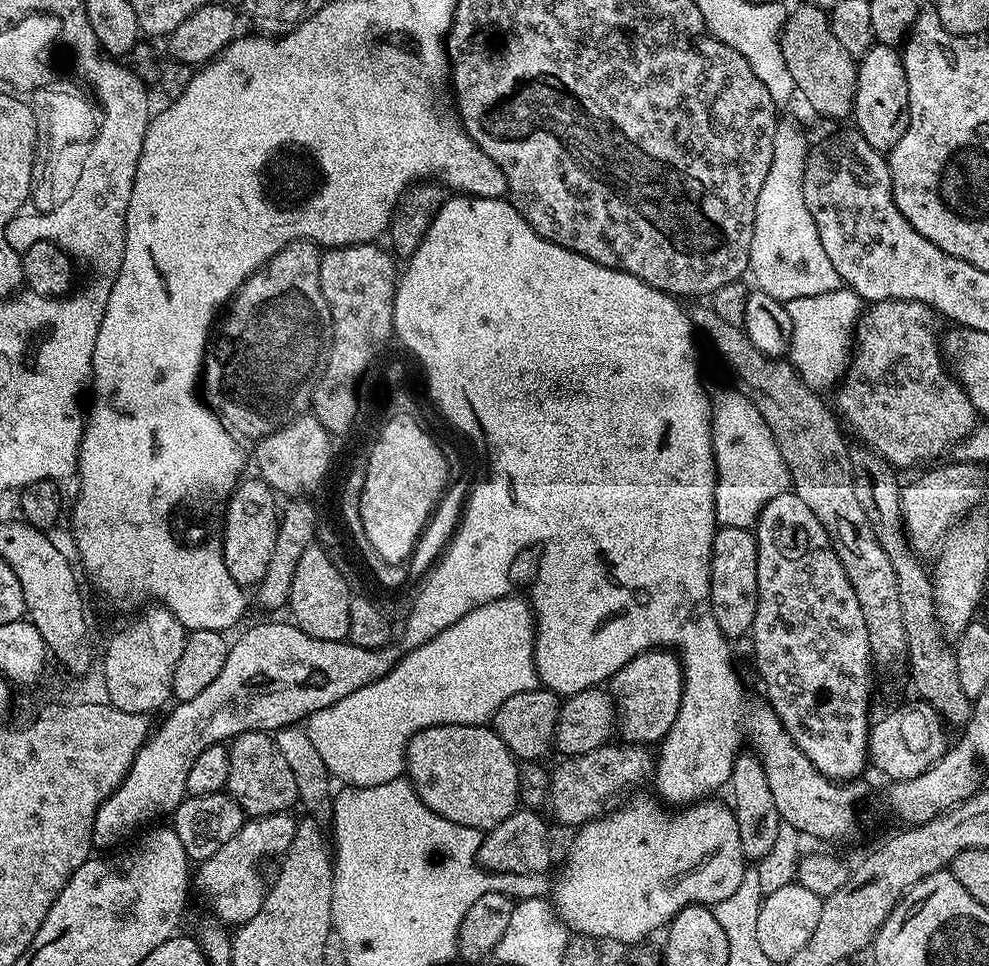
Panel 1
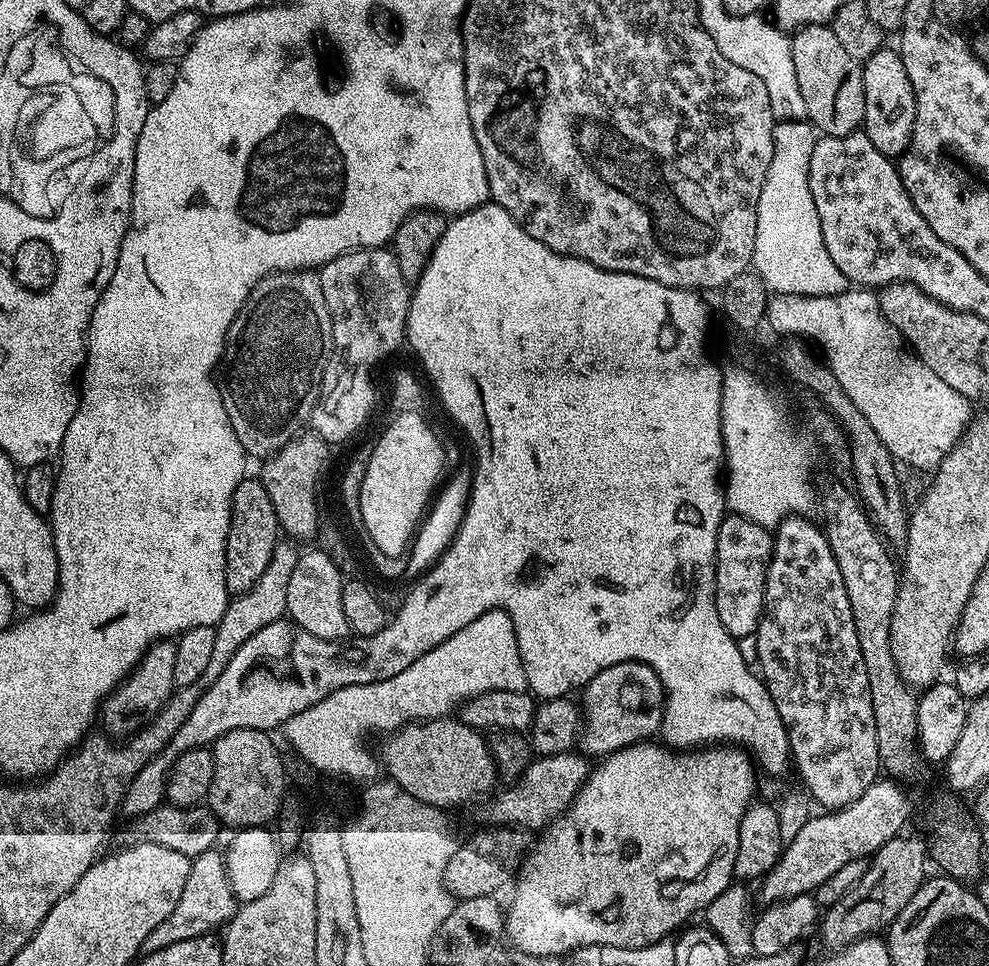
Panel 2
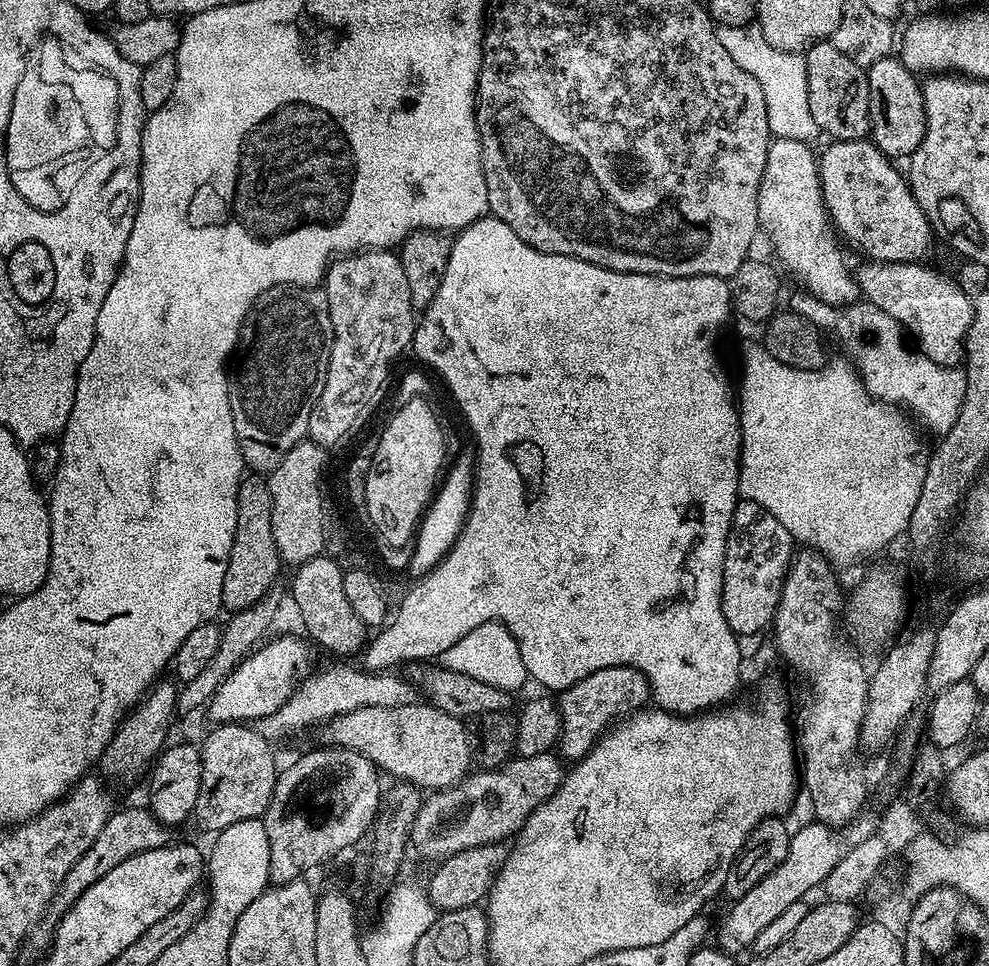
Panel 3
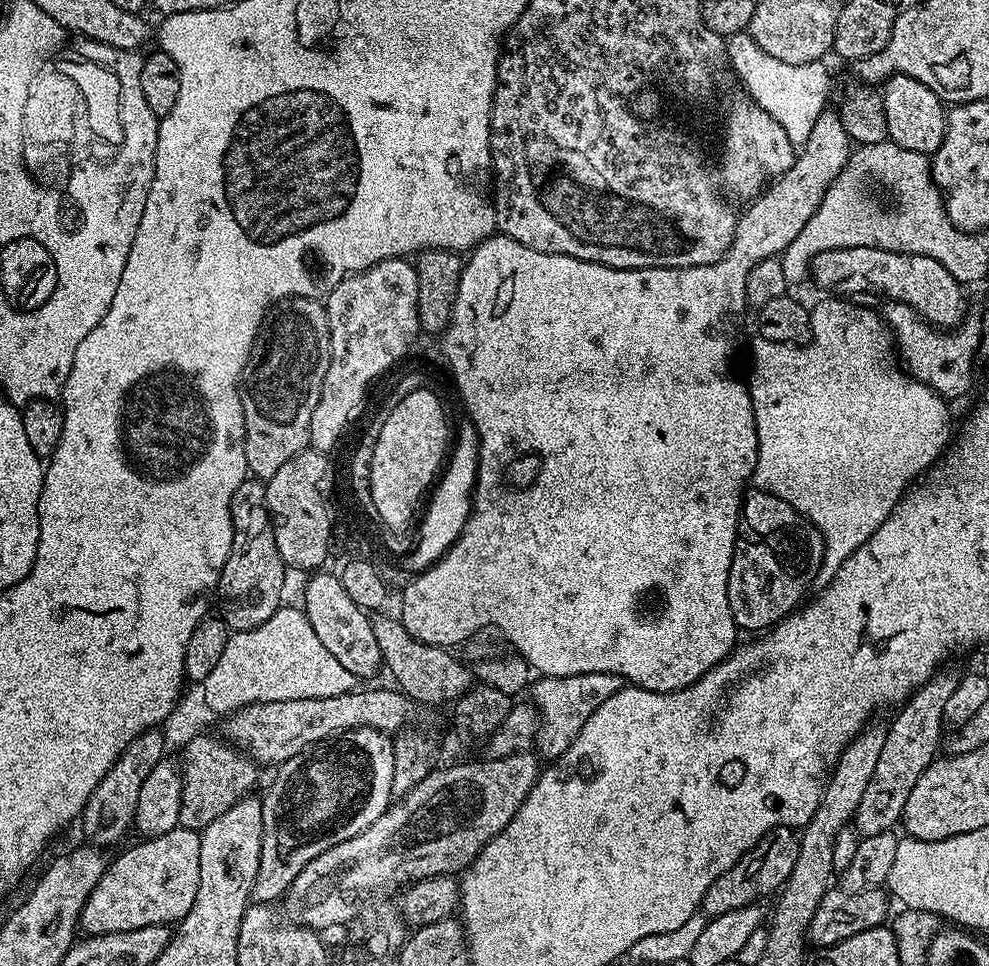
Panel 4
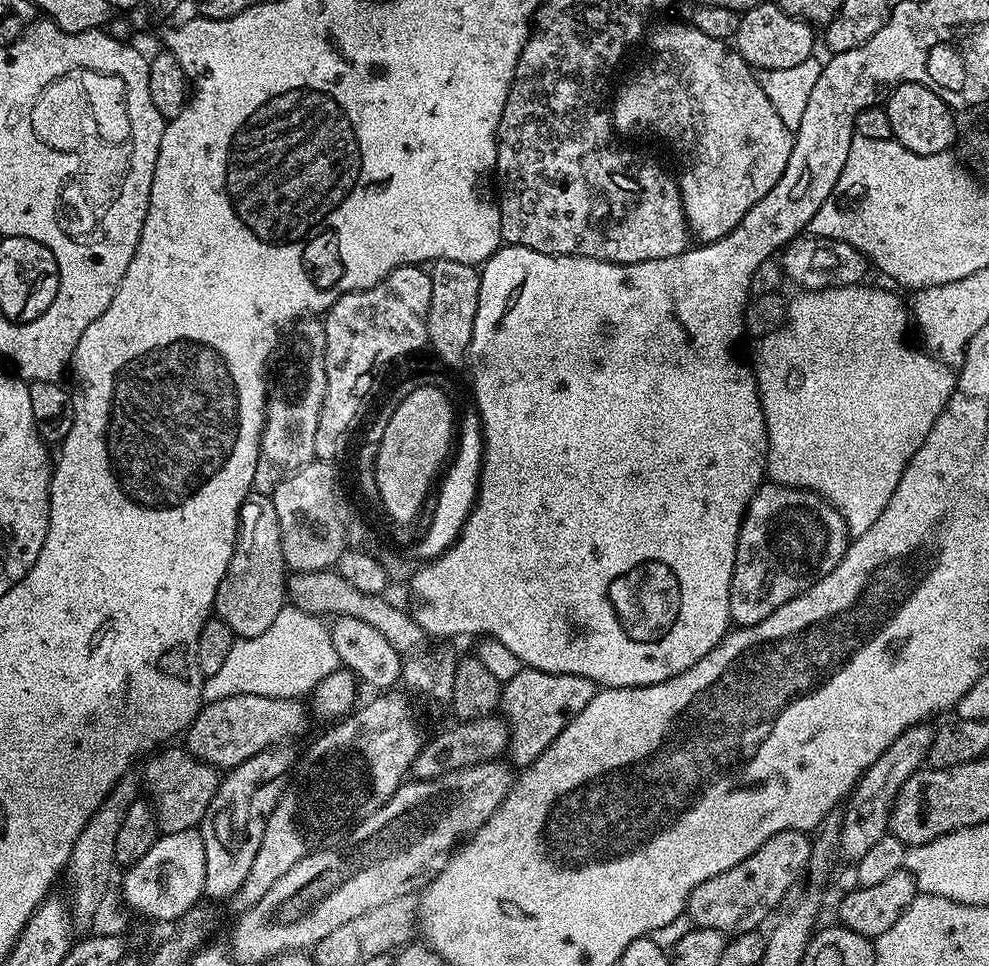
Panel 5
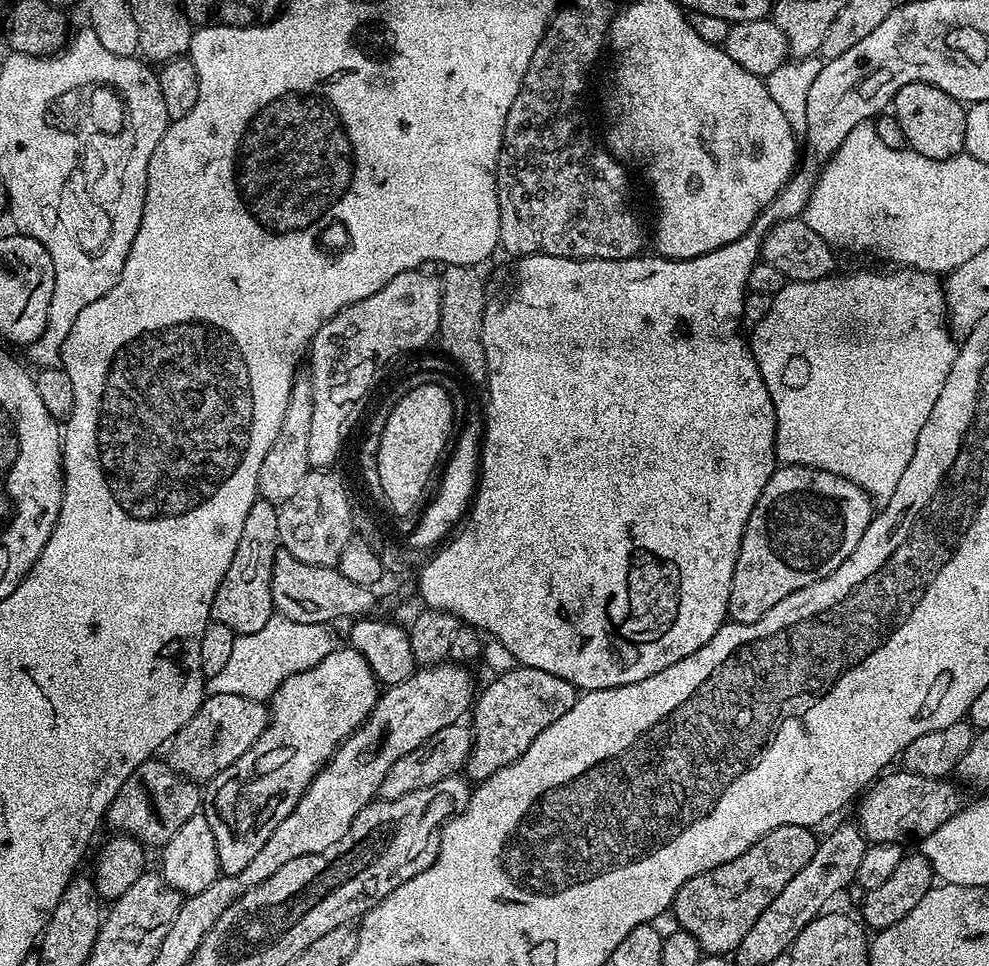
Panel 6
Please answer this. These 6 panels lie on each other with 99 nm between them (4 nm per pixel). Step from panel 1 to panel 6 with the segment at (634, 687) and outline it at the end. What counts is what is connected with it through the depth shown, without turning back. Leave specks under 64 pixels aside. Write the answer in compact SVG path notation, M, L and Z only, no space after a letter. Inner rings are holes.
M517 666L492 678L485 688L483 685L479 689L474 700L474 707L470 712L470 727L474 739L468 760L464 764L467 779L479 782L490 778L490 774L502 770L502 766L510 766L510 762L514 762L519 756L526 754L526 750L530 750L530 742L534 742L534 738L538 738L538 734L542 734L542 730L546 730L546 726L558 722L558 718L562 718L562 714L566 714L566 710L570 710L570 706L574 706L577 695L578 690L573 684L554 674L546 674L546 670Z

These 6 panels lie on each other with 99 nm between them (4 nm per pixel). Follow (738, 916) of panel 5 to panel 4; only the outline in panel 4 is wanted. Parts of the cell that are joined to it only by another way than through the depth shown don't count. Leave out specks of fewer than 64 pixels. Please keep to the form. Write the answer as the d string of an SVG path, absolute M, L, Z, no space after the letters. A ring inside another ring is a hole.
M775 828L767 832L733 868L718 877L714 886L710 886L710 890L706 890L702 905L703 914L708 918L726 914L730 910L757 903L764 898L760 896L768 896L772 891L773 895L790 878L794 862L798 862L799 849L800 837L793 829Z

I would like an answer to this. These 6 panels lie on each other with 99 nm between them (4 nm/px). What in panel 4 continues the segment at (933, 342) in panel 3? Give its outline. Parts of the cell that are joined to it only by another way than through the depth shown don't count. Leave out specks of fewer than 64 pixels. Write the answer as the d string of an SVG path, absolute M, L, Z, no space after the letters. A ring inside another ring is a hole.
M874 246L835 248L814 257L810 265L810 280L818 287L825 288L828 291L825 293L835 294L840 298L852 298L859 291L868 291L885 301L905 304L913 308L917 316L921 316L923 320L941 330L955 328L966 316L964 313L965 289L960 281L954 278L954 274L950 274L950 270L946 270L946 266L942 266L942 262L934 262L934 258L912 256L908 252L891 252Z

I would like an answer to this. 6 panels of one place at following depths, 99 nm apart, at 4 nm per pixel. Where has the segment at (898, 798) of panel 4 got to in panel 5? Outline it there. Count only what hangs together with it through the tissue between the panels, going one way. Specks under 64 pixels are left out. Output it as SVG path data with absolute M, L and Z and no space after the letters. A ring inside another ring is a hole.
M926 722L904 730L878 756L877 761L860 776L858 783L849 792L841 811L843 820L842 830L839 832L838 854L843 861L855 864L876 842L887 835L888 822L897 792L905 784L910 774L923 767L929 752L930 742L933 741L934 732L935 729Z

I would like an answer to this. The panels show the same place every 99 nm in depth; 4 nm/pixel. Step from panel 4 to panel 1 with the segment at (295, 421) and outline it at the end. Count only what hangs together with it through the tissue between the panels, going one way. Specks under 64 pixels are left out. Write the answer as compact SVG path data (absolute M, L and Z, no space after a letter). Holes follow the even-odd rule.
M295 240L278 250L236 291L227 309L228 317L224 325L222 320L220 333L218 328L211 341L202 369L202 384L208 387L206 400L237 437L249 436L252 442L261 440L309 411L312 389L326 360L332 326L330 306L322 298L321 255L320 245L313 240Z

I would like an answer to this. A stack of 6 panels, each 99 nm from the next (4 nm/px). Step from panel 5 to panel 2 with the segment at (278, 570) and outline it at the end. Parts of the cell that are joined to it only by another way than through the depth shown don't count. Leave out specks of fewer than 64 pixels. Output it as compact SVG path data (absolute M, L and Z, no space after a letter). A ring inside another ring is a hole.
M245 478L232 495L232 521L226 542L226 586L229 593L239 594L250 590L270 563L270 554L278 539L278 525L274 514L274 502L266 494L266 486L258 478Z

